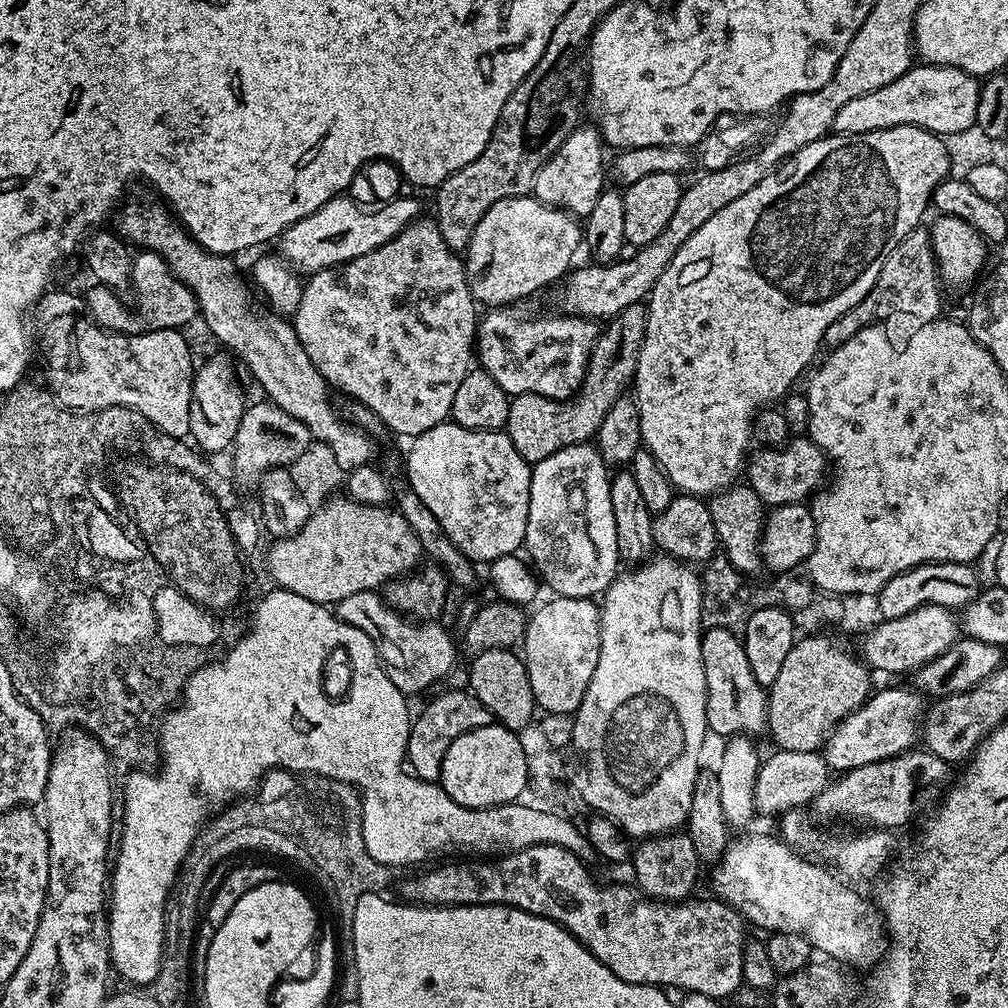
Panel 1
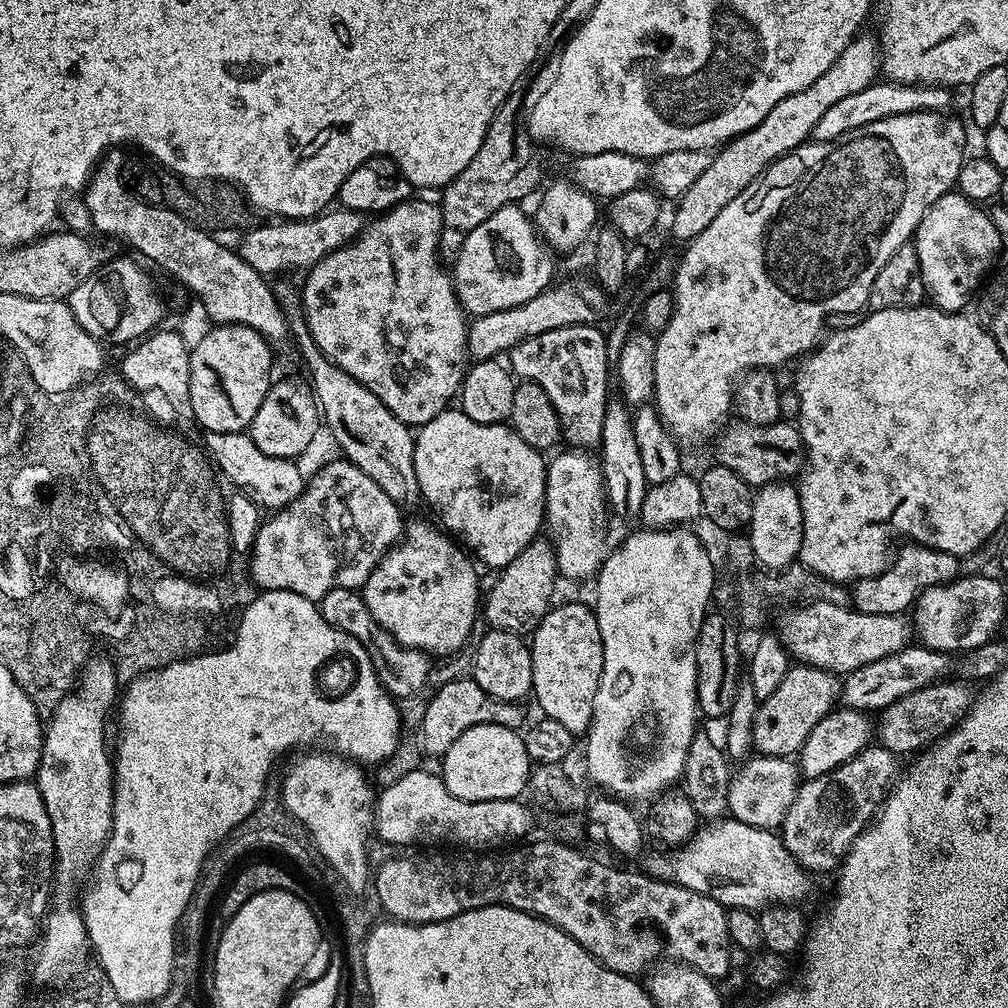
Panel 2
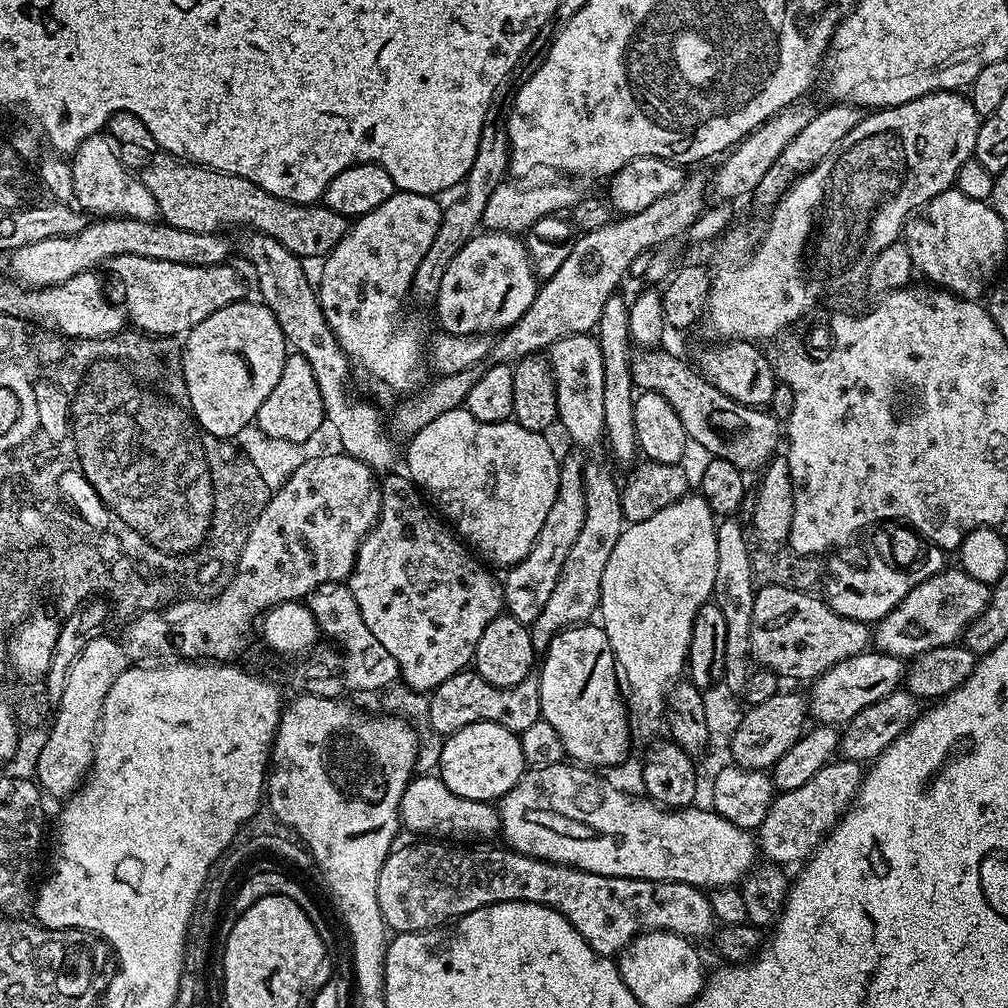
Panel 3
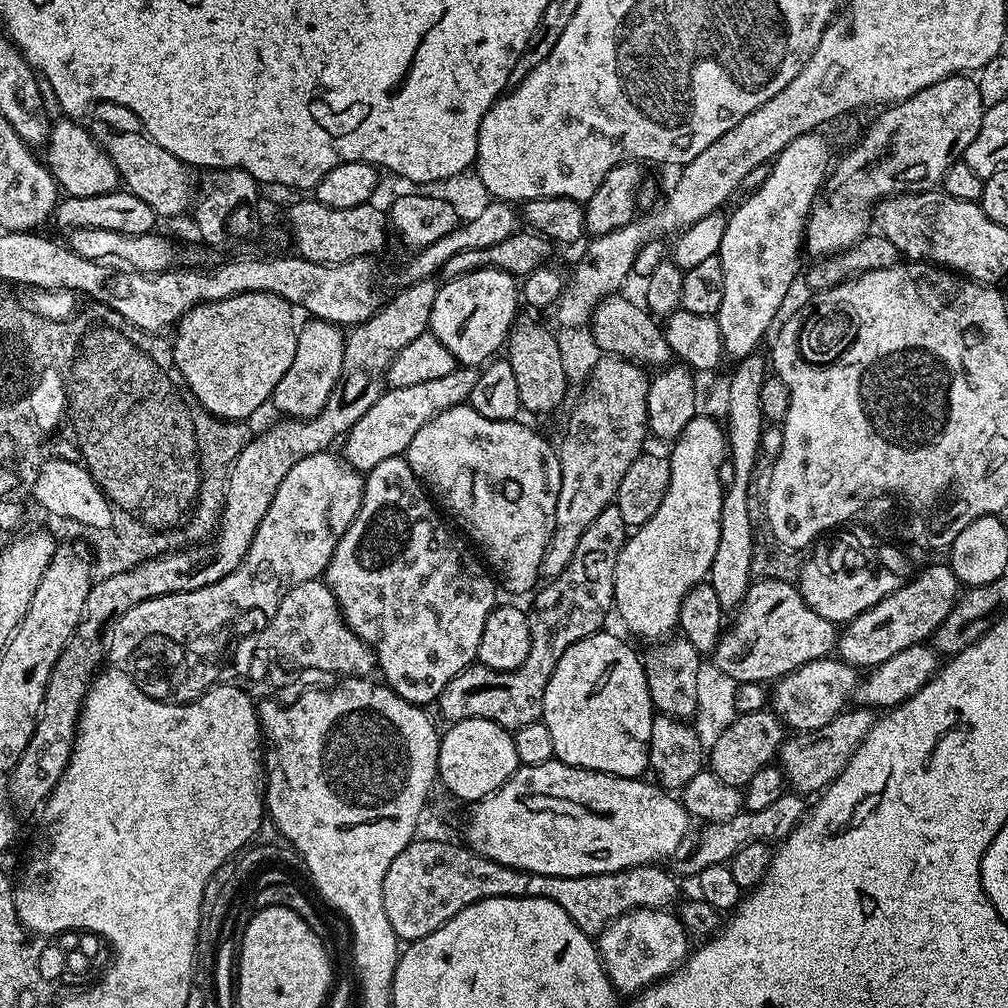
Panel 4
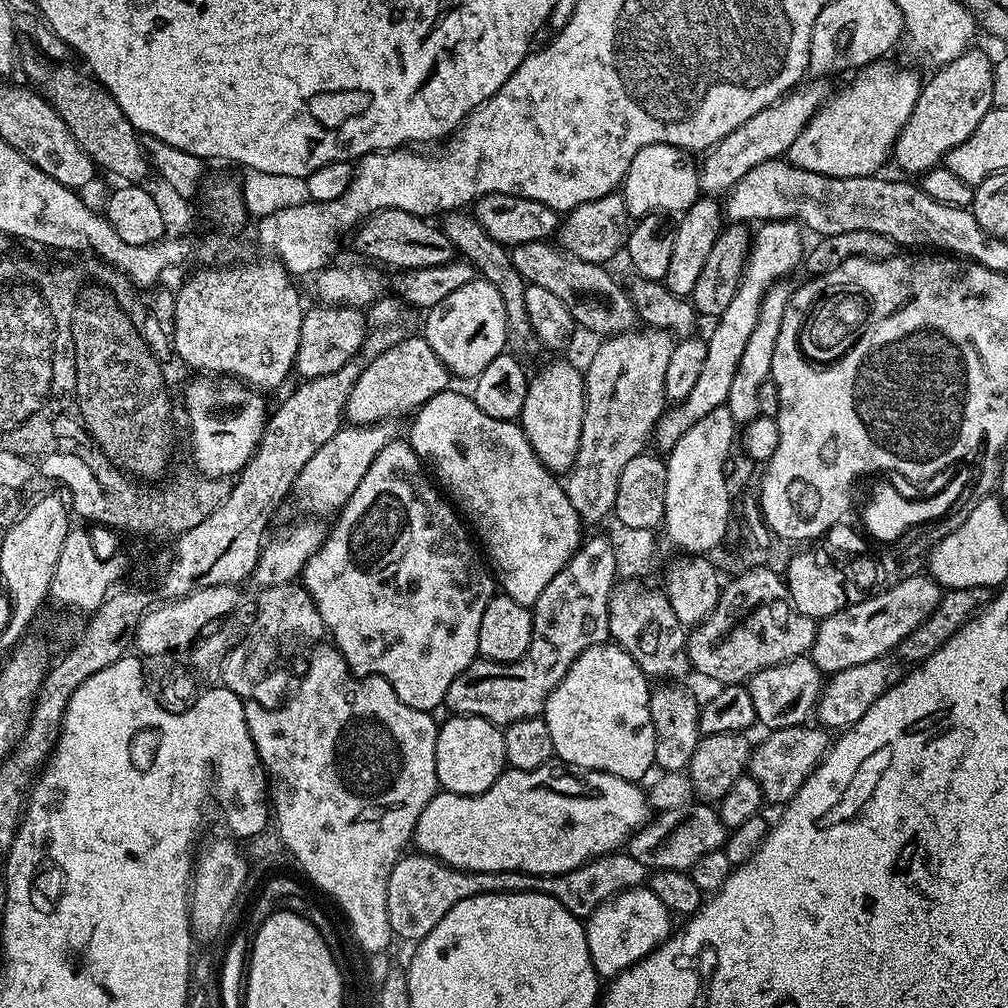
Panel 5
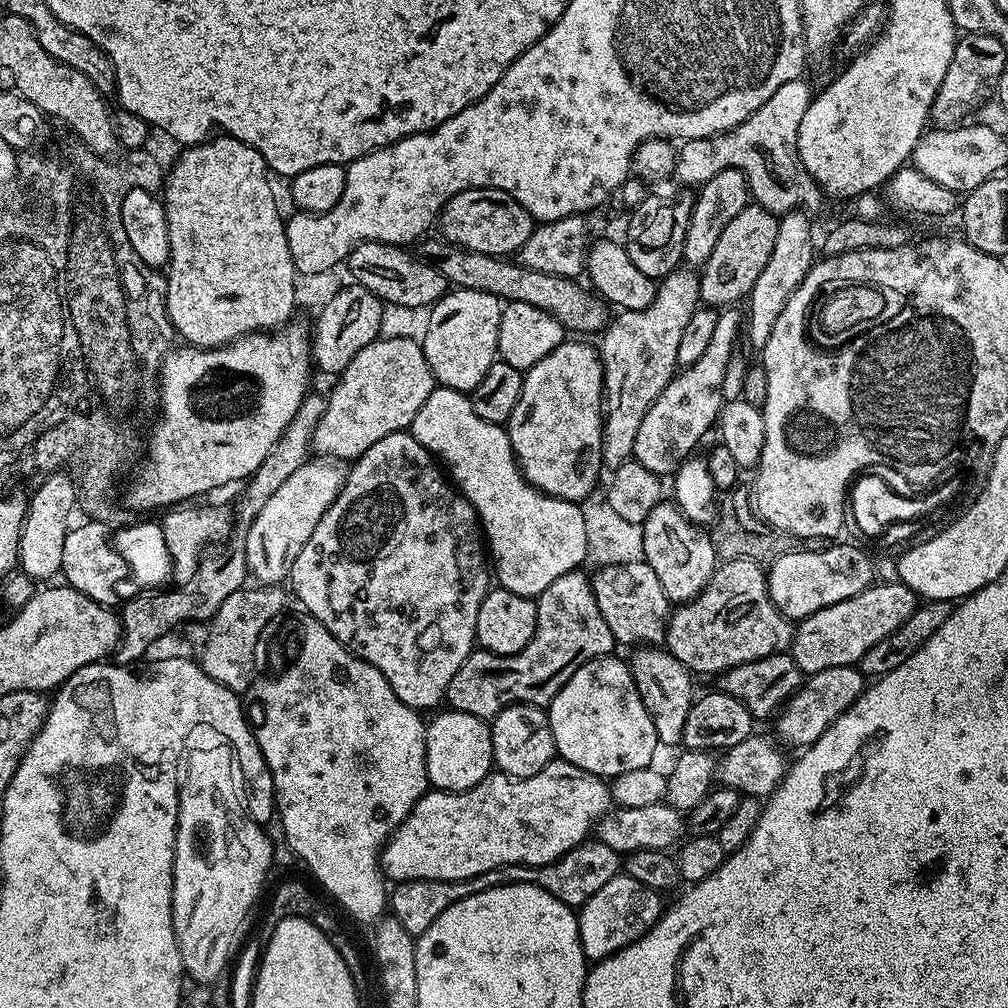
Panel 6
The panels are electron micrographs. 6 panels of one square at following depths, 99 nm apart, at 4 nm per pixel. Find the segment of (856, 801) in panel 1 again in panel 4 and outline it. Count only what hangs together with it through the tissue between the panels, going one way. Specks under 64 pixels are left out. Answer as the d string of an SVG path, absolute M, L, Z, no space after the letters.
M785 794L782 798L778 798L778 802L774 802L774 806L766 806L766 810L757 812L741 810L737 816L723 820L721 824L705 823L701 827L704 829L701 830L696 845L689 850L688 857L685 860L675 861L677 862L676 868L674 867L675 875L680 878L683 876L694 878L702 870L706 870L706 866L728 864L734 858L734 854L738 854L738 850L742 850L742 846L746 846L751 840L765 842L785 840L806 815L804 800L805 797L800 794Z

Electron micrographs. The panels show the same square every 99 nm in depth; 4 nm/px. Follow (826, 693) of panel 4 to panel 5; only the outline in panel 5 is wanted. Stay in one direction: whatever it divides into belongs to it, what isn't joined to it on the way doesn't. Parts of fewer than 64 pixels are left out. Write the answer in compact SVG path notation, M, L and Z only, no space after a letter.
M807 655L795 656L778 666L766 666L766 670L758 670L758 674L746 681L746 687L750 698L754 698L756 719L761 725L765 724L765 729L798 726L816 711L820 700L822 673Z

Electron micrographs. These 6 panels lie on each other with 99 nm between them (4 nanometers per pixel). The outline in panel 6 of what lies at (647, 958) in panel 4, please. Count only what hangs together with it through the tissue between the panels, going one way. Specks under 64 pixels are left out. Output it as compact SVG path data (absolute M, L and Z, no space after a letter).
M627 874L610 878L602 890L590 894L588 901L578 909L578 930L586 959L590 962L605 960L646 935L660 921L660 900L661 893L650 886L642 886L638 878L630 878Z

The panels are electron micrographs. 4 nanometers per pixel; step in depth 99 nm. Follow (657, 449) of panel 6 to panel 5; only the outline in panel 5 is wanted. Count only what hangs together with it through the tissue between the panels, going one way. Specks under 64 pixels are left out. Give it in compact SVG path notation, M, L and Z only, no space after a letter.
M769 220L761 223L760 228L750 240L748 258L744 262L744 273L740 279L734 298L730 298L730 306L722 310L715 321L716 329L712 336L707 337L706 363L702 365L702 374L695 384L694 390L686 394L686 398L673 403L660 417L654 433L654 444L661 448L661 453L667 454L674 446L678 446L678 438L698 422L705 414L710 414L718 406L728 403L730 382L734 378L734 370L738 370L738 362L742 359L742 350L754 330L754 322L758 322L758 310L762 306L762 298L772 288L773 284L783 281L796 266L801 263L806 252L806 244L800 241L802 228L797 221Z

